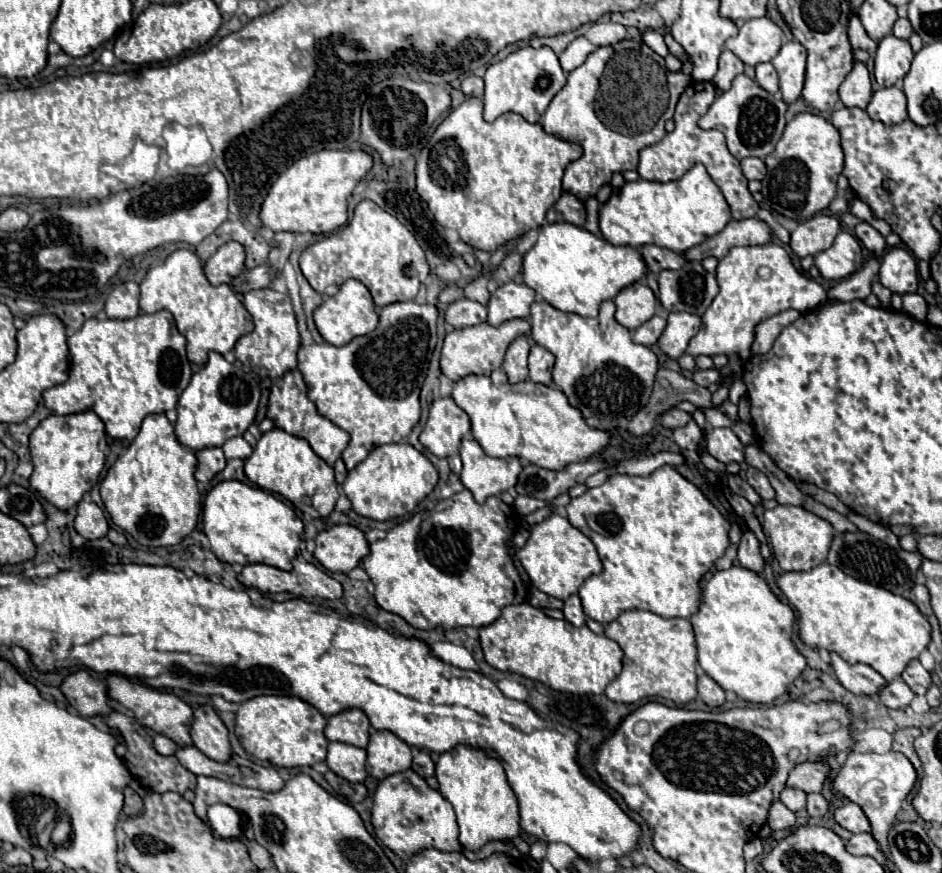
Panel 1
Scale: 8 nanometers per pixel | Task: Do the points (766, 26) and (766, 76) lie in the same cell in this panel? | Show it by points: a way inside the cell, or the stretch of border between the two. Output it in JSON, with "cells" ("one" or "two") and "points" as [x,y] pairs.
{"cells":"two","points":[[752,69],[755,66],[757,66],[757,64],[772,62]]}

